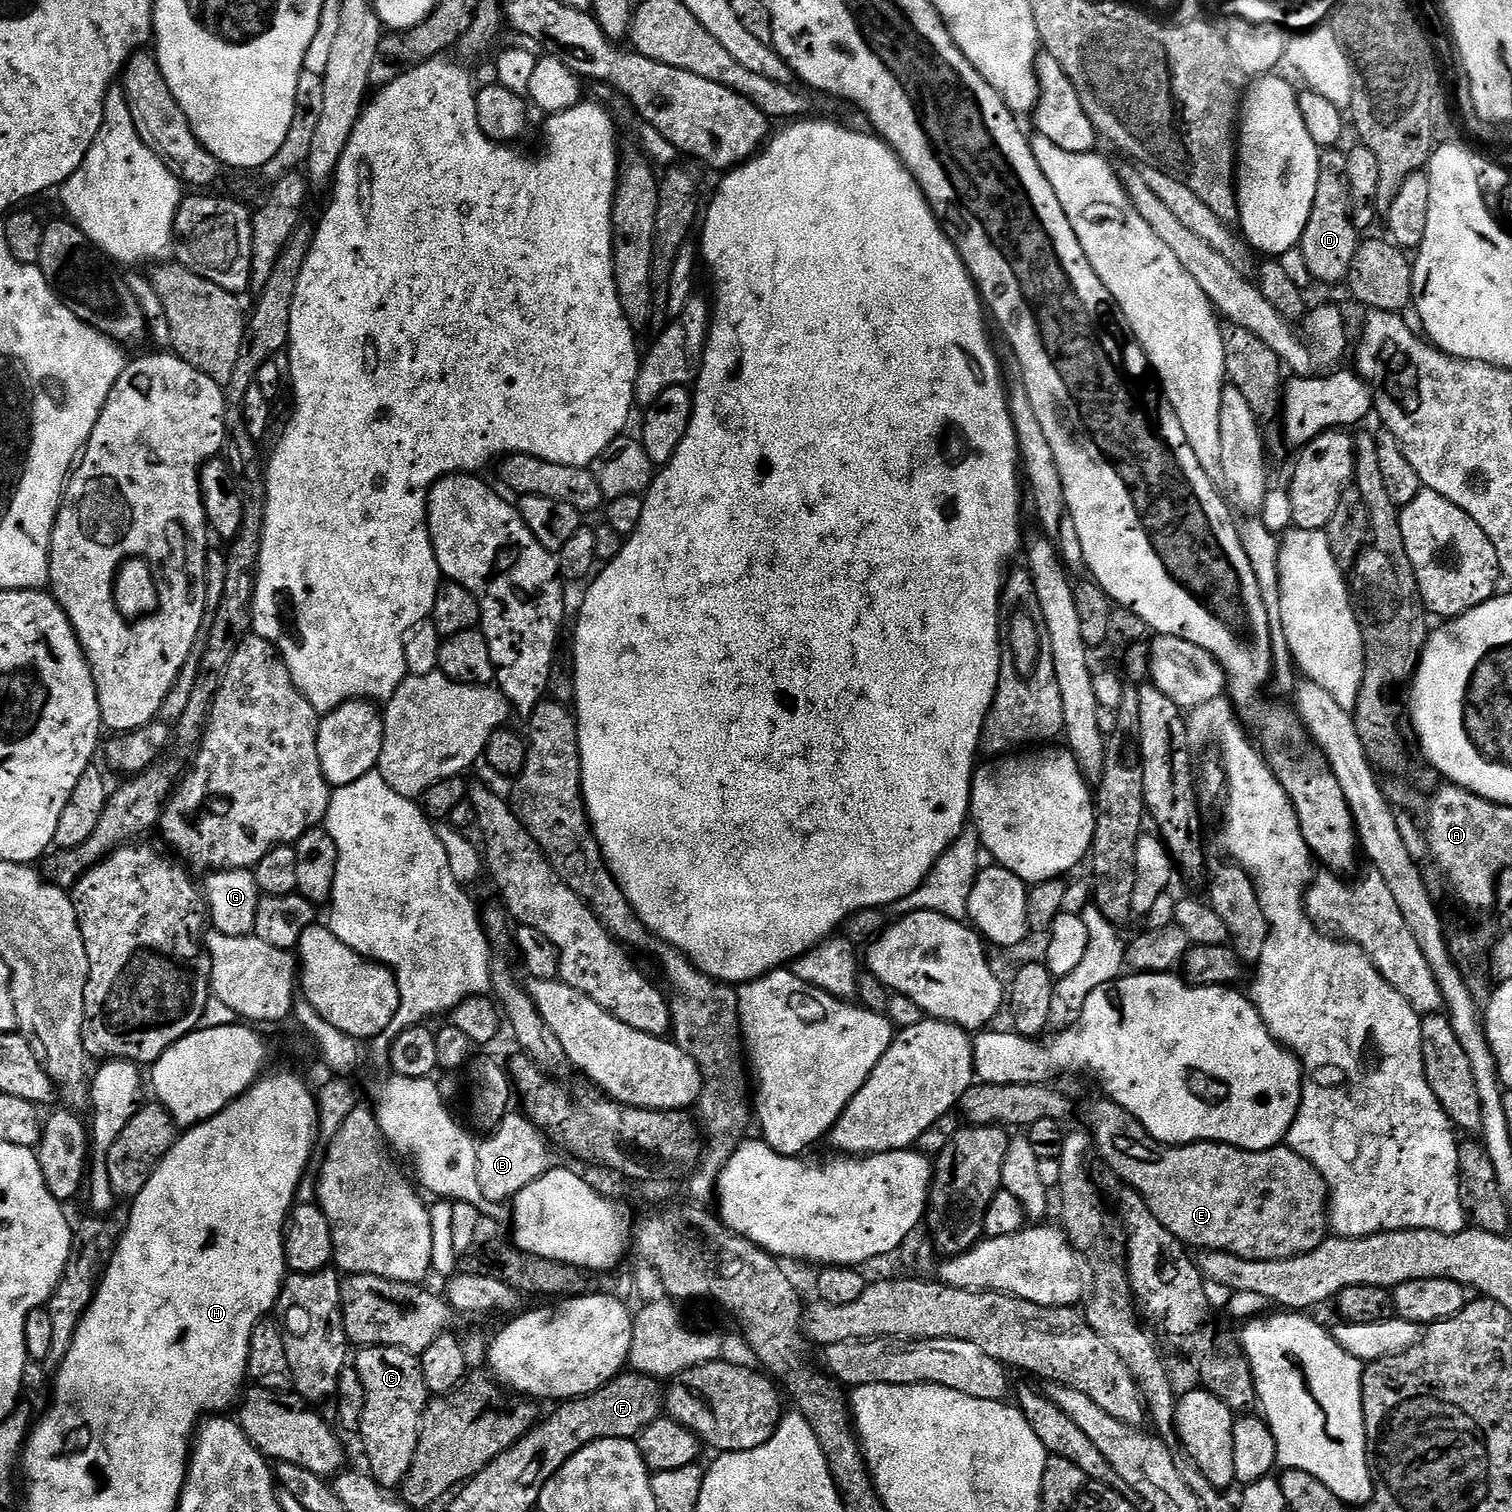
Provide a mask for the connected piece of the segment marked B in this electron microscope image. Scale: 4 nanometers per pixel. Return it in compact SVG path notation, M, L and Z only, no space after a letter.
M509 1111L494 1131L485 1136L488 1137L484 1141L482 1139L479 1141L476 1150L478 1187L494 1206L500 1206L507 1200L508 1203L515 1201L519 1192L526 1190L526 1186L530 1186L530 1182L534 1182L543 1172L548 1171L550 1167L549 1141L540 1129L519 1111Z

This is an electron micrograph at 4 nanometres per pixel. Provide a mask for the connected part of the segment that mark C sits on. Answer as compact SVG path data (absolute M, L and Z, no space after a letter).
M370 1346L360 1348L354 1356L354 1367L366 1390L364 1409L360 1415L358 1433L364 1443L367 1471L372 1479L387 1490L401 1487L414 1462L420 1441L420 1423L424 1409L430 1403L430 1393L419 1359L401 1348Z

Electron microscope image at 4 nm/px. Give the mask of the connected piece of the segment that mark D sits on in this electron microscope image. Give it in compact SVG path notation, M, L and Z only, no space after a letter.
M1339 147L1325 148L1318 162L1318 188L1314 190L1314 206L1306 222L1306 230L1298 245L1304 268L1324 284L1347 281L1348 271L1356 253L1358 229L1352 220L1354 181L1348 174L1348 158Z

